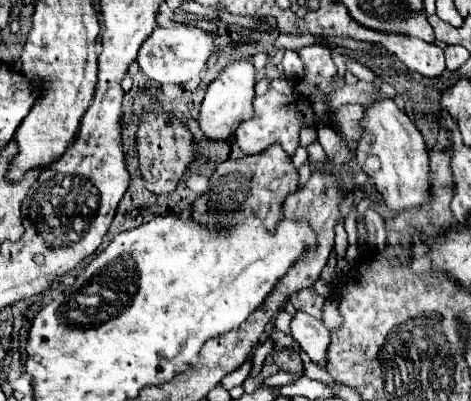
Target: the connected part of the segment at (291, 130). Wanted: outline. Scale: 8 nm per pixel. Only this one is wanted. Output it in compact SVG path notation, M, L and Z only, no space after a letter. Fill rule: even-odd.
M314 44L314 46L300 48L298 54L306 64L306 74L304 74L304 78L300 78L300 88L290 96L284 96L284 94L272 92L272 90L268 90L264 96L256 96L254 98L254 116L238 126L236 140L238 140L238 146L246 154L258 154L264 148L268 148L272 142L280 142L282 148L286 150L286 154L292 156L294 150L298 148L298 132L300 132L302 124L312 126L312 124L332 124L334 122L340 126L340 130L350 140L360 138L358 122L362 120L362 106L346 104L338 110L332 110L328 106L328 92L332 88L332 78L336 76L336 66L332 62L330 50L326 46ZM282 122L286 122L286 124L280 130Z

